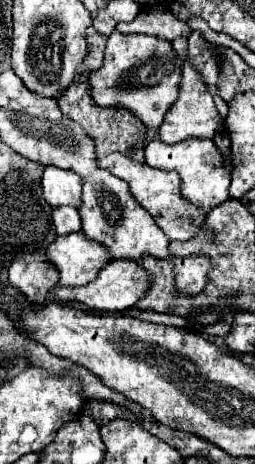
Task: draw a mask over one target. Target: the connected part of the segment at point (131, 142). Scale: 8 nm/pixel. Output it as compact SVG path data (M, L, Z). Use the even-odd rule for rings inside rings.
M87 30L87 42L89 42L89 54L81 66L81 76L77 76L69 90L63 92L63 96L57 100L61 112L71 118L73 122L79 122L81 128L89 134L89 138L93 138L95 142L95 154L97 158L103 158L111 152L121 152L121 154L127 154L129 158L137 160L137 162L143 162L143 148L145 148L145 132L147 128L143 126L141 120L137 120L129 110L117 110L117 108L99 108L99 106L93 106L93 100L89 98L87 94L87 88L89 88L89 72L99 68L101 66L101 60L103 60L103 50L105 50L105 42L107 42L107 36L101 36L99 32L95 30Z

